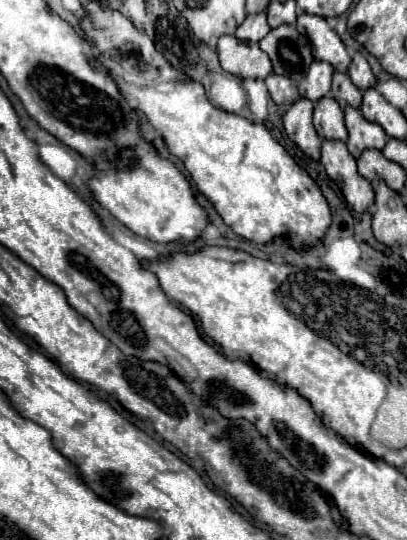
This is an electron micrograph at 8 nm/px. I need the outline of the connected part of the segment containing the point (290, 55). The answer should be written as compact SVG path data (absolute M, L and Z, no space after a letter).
M281 24L273 28L265 38L261 38L259 46L269 54L273 72L291 78L293 82L299 82L313 62L307 38L297 32L293 24Z

